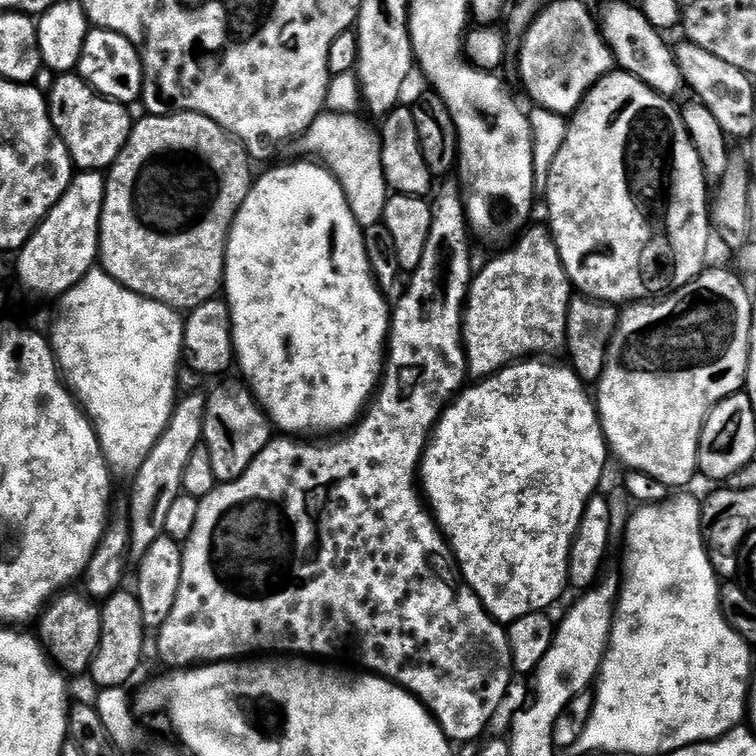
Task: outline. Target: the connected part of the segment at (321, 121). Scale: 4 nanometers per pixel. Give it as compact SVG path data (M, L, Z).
M321 114L316 117L303 137L304 144L313 152L315 159L335 176L348 199L350 210L360 227L365 229L381 223L384 219L384 203L390 189L380 158L380 137L360 116Z

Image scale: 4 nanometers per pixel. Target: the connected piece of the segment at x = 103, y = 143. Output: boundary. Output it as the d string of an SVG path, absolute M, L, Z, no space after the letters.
M60 74L46 93L52 125L62 143L68 147L73 165L80 170L107 170L120 156L120 151L132 132L134 116L125 105L107 100L96 92L79 74Z

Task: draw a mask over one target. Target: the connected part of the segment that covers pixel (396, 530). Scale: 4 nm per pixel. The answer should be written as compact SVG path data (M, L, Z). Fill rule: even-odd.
M452 179L452 180L448 180L448 181L446 181L446 182L445 182L445 184L444 184L444 185L442 185L442 186L441 186L441 188L440 188L440 193L438 193L438 192L439 192L439 188L438 188L438 191L437 191L437 192L436 192L436 193L435 193L435 196L436 196L436 195L437 195L437 196L436 196L436 200L435 200L435 199L434 199L434 203L433 203L433 204L432 204L432 225L431 225L431 226L430 226L430 234L429 234L429 235L428 235L428 237L427 237L427 238L426 238L426 250L425 250L425 251L424 251L424 253L423 253L423 254L422 254L422 258L421 258L421 259L420 259L420 265L418 265L418 267L417 267L417 268L416 268L416 271L415 271L415 272L413 272L413 273L411 273L411 276L410 276L410 279L409 279L409 280L412 280L412 281L410 281L410 282L409 282L409 284L408 284L408 289L406 289L406 290L405 290L405 292L404 292L404 297L402 297L402 298L401 298L401 300L400 300L400 301L398 301L398 302L397 302L397 304L394 304L394 307L393 307L393 308L392 308L392 309L391 309L391 312L390 312L390 331L389 331L389 333L388 333L388 343L387 343L387 345L386 345L386 363L385 363L385 365L384 365L384 367L383 367L383 369L382 369L382 379L381 379L381 381L380 381L380 383L379 383L379 385L378 385L378 391L377 391L377 392L376 392L376 393L375 393L375 396L374 396L374 399L373 399L373 400L372 400L372 401L371 401L371 403L369 403L369 404L368 404L368 405L367 405L367 408L366 408L366 411L365 411L365 412L364 412L364 413L363 413L363 415L361 415L361 417L360 417L360 419L359 419L359 421L358 421L358 423L357 423L357 424L356 424L356 425L355 425L355 427L353 427L353 428L352 428L352 429L351 429L351 431L349 431L349 432L348 432L348 433L347 433L347 435L345 435L345 436L344 436L344 437L343 437L343 438L340 438L340 439L344 439L344 438L345 438L345 440L340 440L340 441L338 441L338 442L337 442L337 444L299 444L299 442L298 442L298 441L296 441L296 440L299 440L299 439L296 439L296 438L280 438L280 439L284 439L284 440L279 440L279 438L273 438L273 439L271 439L271 440L269 440L269 442L268 442L268 444L267 444L267 446L265 446L265 448L264 448L264 449L262 449L262 451L261 451L261 452L260 452L260 453L259 453L259 454L258 454L258 455L257 455L257 456L256 456L256 457L255 457L255 458L254 458L254 462L253 462L253 463L252 463L252 464L251 464L251 465L250 465L250 466L249 466L249 468L248 468L248 469L246 469L246 470L245 470L245 471L244 471L244 472L243 472L243 473L242 473L242 475L240 475L240 476L239 476L239 477L238 477L238 478L237 478L237 480L229 480L229 481L227 481L227 482L224 482L224 483L221 483L221 484L220 484L220 485L219 485L219 486L217 486L217 487L215 487L215 488L213 488L213 490L212 490L212 492L211 492L211 493L209 493L209 495L208 495L208 496L205 496L205 497L203 497L203 499L201 499L201 500L200 500L200 501L199 501L199 504L200 504L200 509L198 509L198 510L197 510L197 512L196 512L196 521L194 521L194 522L193 522L193 524L192 524L192 529L190 529L190 530L189 530L189 532L188 532L188 541L186 541L186 542L185 542L185 541L183 541L183 544L182 544L182 551L183 551L183 554L184 554L184 557L183 557L183 558L182 558L182 572L181 572L181 574L180 574L180 581L179 581L179 582L178 582L178 594L177 594L177 595L176 595L176 597L175 597L175 598L174 598L174 606L173 606L173 607L172 607L172 609L171 609L171 610L170 610L170 614L169 614L169 615L168 615L168 616L167 616L167 617L166 617L166 619L164 619L164 620L163 620L163 622L162 622L162 623L160 623L160 624L159 624L159 625L158 625L158 631L157 631L157 632L160 632L160 633L158 633L158 634L157 634L157 636L156 636L156 652L157 652L157 654L158 654L158 655L160 655L160 660L161 660L161 662L162 662L162 663L164 663L164 664L169 664L169 666L170 666L170 667L169 667L169 669L172 669L172 670L187 670L187 669L189 669L189 668L191 668L191 667L193 667L193 666L200 666L200 665L203 665L203 664L204 664L204 663L205 663L205 662L223 662L223 661L226 661L226 660L235 660L235 659L237 659L237 658L248 658L248 657L251 657L251 656L252 656L252 655L253 655L253 654L299 654L299 655L300 655L300 656L301 656L301 657L304 657L304 658L332 658L332 657L328 657L328 656L344 656L344 655L348 655L348 656L349 656L349 658L350 658L350 659L352 659L352 660L357 660L357 662L358 662L358 663L360 663L360 664L361 664L361 666L360 666L360 665L359 665L359 667L360 667L360 668L361 668L361 669L364 669L364 670L367 670L367 671L368 671L368 672L369 672L369 673L372 673L372 674L375 674L375 675L377 675L377 676L382 676L382 677L384 677L384 679L385 679L385 680L390 680L390 681L392 681L392 683L393 683L393 684L399 684L399 685L400 685L400 687L402 687L402 688L404 688L404 689L405 689L405 690L406 690L406 691L408 691L408 692L410 692L410 693L412 693L412 695L413 695L413 696L415 696L415 697L416 697L416 699L417 699L417 700L419 700L419 701L420 701L420 703L421 703L421 704L423 704L423 705L424 705L424 707L425 707L425 708L427 708L427 709L428 709L428 711L429 711L429 712L431 712L431 713L432 713L432 716L433 716L433 717L434 717L434 718L435 718L435 719L436 719L436 721L438 721L438 723L440 723L440 729L441 729L441 730L443 730L443 732L444 732L444 734L445 734L445 736L447 736L447 737L448 737L448 739L449 739L449 741L452 741L452 742L457 742L457 741L456 741L456 740L476 740L476 739L478 739L478 738L479 738L479 736L480 736L480 735L482 735L482 734L483 734L483 732L484 732L484 731L486 731L486 730L487 730L487 728L488 728L488 723L490 723L490 722L491 722L491 720L492 720L492 715L494 715L494 714L495 714L495 712L496 712L496 711L498 711L498 710L499 710L499 708L500 708L500 703L502 703L502 702L503 702L503 700L504 700L504 695L506 695L506 694L507 694L507 692L508 692L508 683L510 683L510 682L511 682L511 680L512 680L512 676L513 676L513 677L514 677L514 669L513 669L513 666L512 666L512 662L511 662L511 659L508 659L508 658L506 658L506 632L505 632L505 629L504 629L504 628L503 628L503 627L501 627L501 625L500 625L500 624L499 624L499 623L497 623L497 621L495 621L495 620L493 620L493 618L492 618L492 615L490 615L490 614L489 614L489 613L488 613L488 612L487 612L487 611L486 611L486 610L485 610L485 608L484 608L484 603L482 603L482 602L481 602L481 600L479 600L479 599L478 599L478 598L477 598L477 597L476 597L476 596L475 596L475 595L474 595L474 593L473 593L473 592L472 592L472 589L471 589L471 588L469 588L469 587L468 587L468 585L467 585L467 584L465 584L465 583L464 583L464 581L463 581L463 579L462 579L462 577L461 577L461 575L460 575L460 573L459 573L459 571L458 571L458 565L457 565L457 563L456 563L456 561L455 561L455 559L454 559L454 557L453 557L453 554L452 554L452 550L451 550L451 548L449 548L449 546L448 546L448 542L447 542L447 539L446 539L446 537L445 537L445 535L444 535L444 533L443 533L443 532L441 532L441 531L440 531L440 529L439 529L439 527L438 527L438 525L437 525L437 523L436 523L436 521L435 521L435 519L434 519L434 517L433 517L433 515L432 515L432 513L431 513L431 511L429 511L429 509L428 509L428 508L427 508L427 507L426 507L426 504L425 504L425 501L424 501L424 500L423 500L423 499L422 499L422 492L421 492L421 489L420 489L420 488L419 488L419 487L418 487L418 473L419 473L419 471L420 471L420 461L421 461L421 460L423 460L423 458L424 458L424 450L425 450L425 448L427 448L427 446L428 446L428 441L429 441L429 439L430 439L430 437L431 437L431 435L432 435L432 433L433 433L433 431L434 431L434 429L435 429L435 427L436 427L436 422L437 422L437 420L439 420L439 419L440 419L440 417L441 417L441 416L443 416L443 415L444 415L444 409L445 409L445 408L447 408L447 407L448 407L448 405L449 405L449 404L451 404L451 403L452 403L452 401L453 401L453 399L454 399L454 397L455 397L455 396L456 396L456 395L457 395L457 393L459 393L459 392L460 392L460 391L461 391L461 389L463 389L463 388L464 388L464 387L465 387L465 384L466 384L466 373L467 373L467 370L468 370L468 361L467 361L467 360L465 360L465 358L464 358L464 341L463 341L463 339L462 339L462 325L463 325L463 323L464 323L464 305L465 305L465 303L466 303L466 301L467 301L467 300L468 300L468 299L469 299L469 296L470 296L470 285L471 285L471 282L472 282L472 278L473 278L473 275L474 275L474 267L473 267L473 268L472 268L472 252L471 252L471 250L470 250L470 249L468 249L468 236L469 236L469 237L470 237L470 229L469 229L469 227L468 227L468 213L467 213L467 212L465 212L465 210L464 210L464 197L463 197L463 195L462 195L462 189L461 189L461 187L460 187L460 185L459 185L459 183L457 183L457 181L456 181L456 180L455 180L455 179Z

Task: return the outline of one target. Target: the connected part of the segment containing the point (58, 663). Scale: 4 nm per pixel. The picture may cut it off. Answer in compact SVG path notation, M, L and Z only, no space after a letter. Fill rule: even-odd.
M68 590L57 595L43 609L38 620L38 625L40 624L38 639L44 651L54 661L55 667L69 677L80 676L83 672L85 675L91 669L92 659L98 650L102 634L101 605L79 591L77 593L72 591Z

